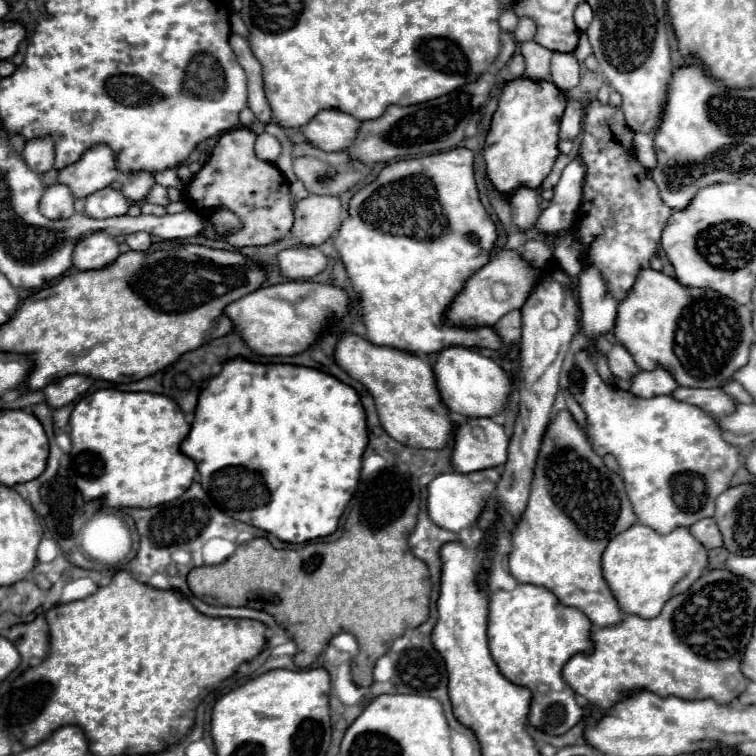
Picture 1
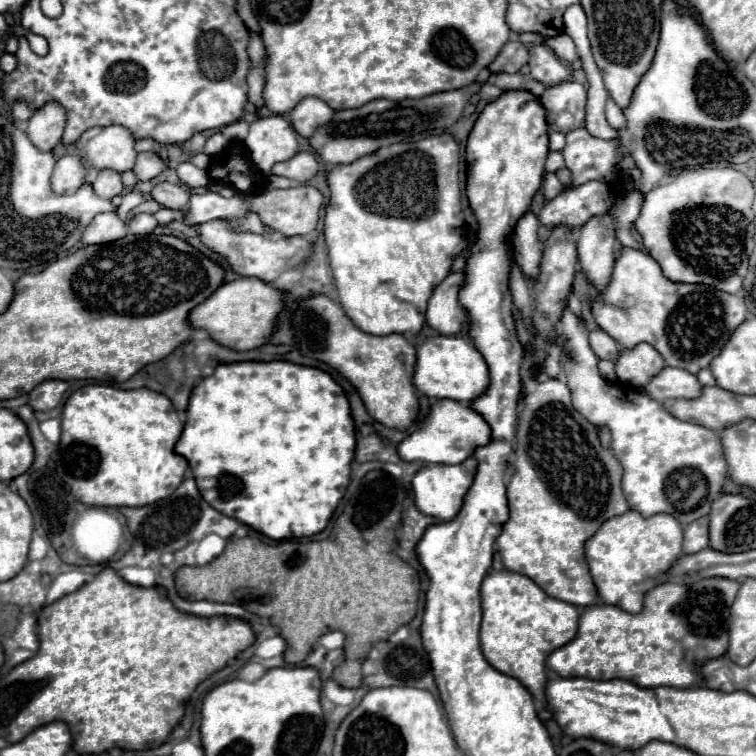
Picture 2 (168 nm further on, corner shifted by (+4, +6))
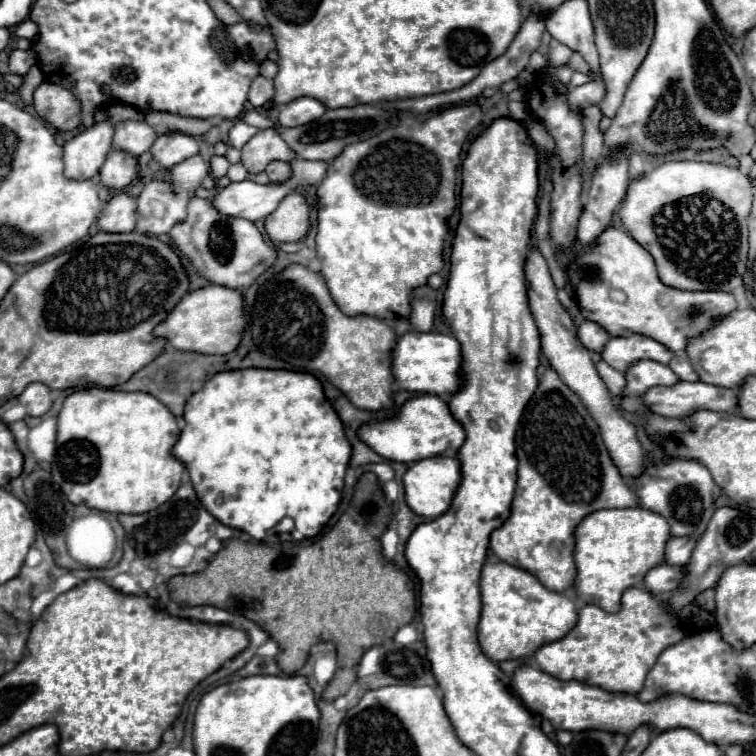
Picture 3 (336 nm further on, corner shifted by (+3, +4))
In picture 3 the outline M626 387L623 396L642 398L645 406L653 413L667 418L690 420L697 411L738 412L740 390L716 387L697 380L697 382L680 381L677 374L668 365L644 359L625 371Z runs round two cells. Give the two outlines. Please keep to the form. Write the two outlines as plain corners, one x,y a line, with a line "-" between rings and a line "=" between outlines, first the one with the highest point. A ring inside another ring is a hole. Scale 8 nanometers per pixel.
644,359
625,371
626,387
623,396
642,398
653,387
672,387
679,383
679,377
668,365
=
697,380
697,382
680,381
672,387
653,387
643,395
642,400
645,406
653,413
667,418
690,420
691,415
697,411
716,411
716,412
738,412
738,402
740,390
716,387

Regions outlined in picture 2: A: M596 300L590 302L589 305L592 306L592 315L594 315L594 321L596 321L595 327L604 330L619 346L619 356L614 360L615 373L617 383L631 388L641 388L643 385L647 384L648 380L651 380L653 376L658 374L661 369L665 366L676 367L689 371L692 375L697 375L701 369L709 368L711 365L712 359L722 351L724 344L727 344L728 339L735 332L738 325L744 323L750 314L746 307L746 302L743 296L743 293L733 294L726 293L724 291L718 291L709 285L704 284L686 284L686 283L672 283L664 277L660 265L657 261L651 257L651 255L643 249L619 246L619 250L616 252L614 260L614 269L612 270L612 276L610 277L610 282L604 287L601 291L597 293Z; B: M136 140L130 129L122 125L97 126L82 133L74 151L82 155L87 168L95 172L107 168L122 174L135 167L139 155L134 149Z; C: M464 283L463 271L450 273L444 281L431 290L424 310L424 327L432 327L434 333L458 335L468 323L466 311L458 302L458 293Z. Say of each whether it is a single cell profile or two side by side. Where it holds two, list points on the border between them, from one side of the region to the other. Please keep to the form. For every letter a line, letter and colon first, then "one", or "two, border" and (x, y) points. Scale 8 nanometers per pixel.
A: two, border (619, 348), (629, 348), (640, 342), (647, 342), (657, 350), (665, 365)
B: one
C: one

